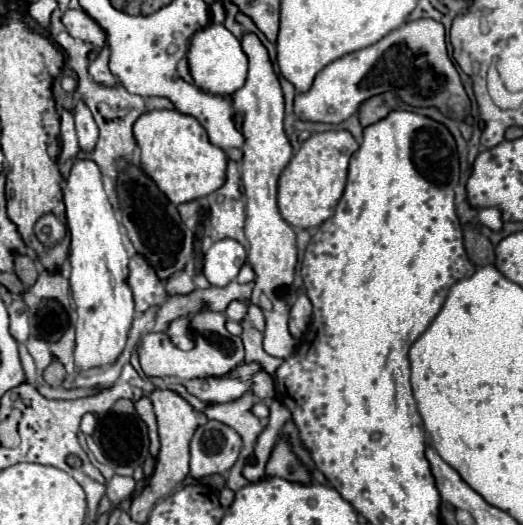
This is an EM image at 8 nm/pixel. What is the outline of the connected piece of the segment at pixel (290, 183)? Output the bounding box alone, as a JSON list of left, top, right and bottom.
[277,129,356,229]

